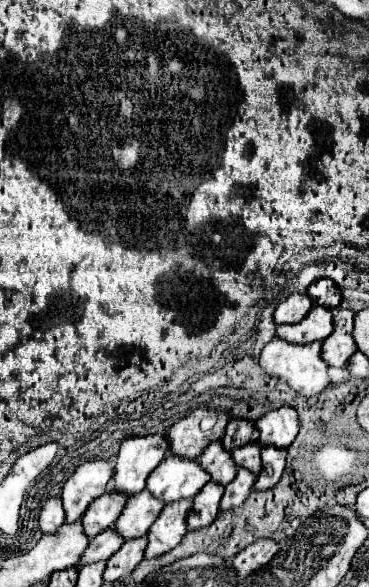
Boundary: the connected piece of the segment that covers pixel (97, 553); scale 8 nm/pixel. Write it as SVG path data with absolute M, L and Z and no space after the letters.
M107 528L105 532L97 534L91 542L89 542L89 548L85 548L85 556L81 556L79 564L75 566L77 570L89 562L105 562L109 560L119 548L123 546L123 540L121 536L117 536L113 532L113 528Z

